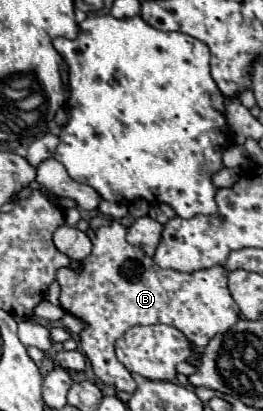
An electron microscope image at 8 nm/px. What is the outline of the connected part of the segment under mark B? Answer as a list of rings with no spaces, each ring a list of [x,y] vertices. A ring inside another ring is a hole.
[[[92,217],[90,219],[90,229],[88,237],[92,241],[92,253],[80,261],[80,269],[60,269],[58,271],[58,283],[62,287],[60,303],[62,309],[80,317],[86,321],[86,329],[80,333],[80,347],[86,353],[86,357],[92,363],[94,373],[112,387],[118,387],[120,391],[134,393],[136,381],[132,379],[130,371],[116,361],[114,355],[114,343],[124,335],[126,329],[134,325],[154,325],[154,323],[164,323],[172,325],[178,331],[186,335],[190,343],[196,345],[194,353],[200,355],[206,343],[216,335],[216,333],[226,333],[236,321],[238,321],[238,305],[234,303],[228,283],[226,283],[226,269],[224,267],[208,267],[202,271],[192,271],[192,273],[180,273],[180,271],[170,271],[158,267],[152,257],[148,257],[140,247],[134,247],[126,241],[128,227],[122,225],[116,219],[110,217]]]

